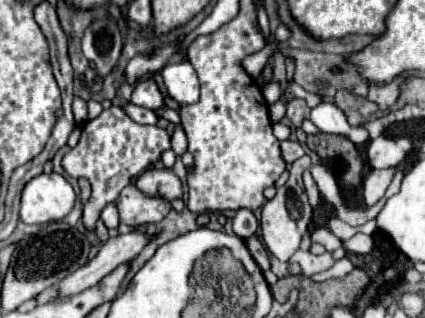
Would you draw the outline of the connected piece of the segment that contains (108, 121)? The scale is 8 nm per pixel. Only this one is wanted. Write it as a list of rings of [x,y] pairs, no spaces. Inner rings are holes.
[[[113,105],[111,109],[105,109],[97,119],[87,121],[83,125],[77,147],[73,147],[63,157],[65,171],[71,177],[87,177],[93,187],[91,199],[85,203],[85,211],[83,211],[85,227],[93,229],[101,209],[109,201],[115,201],[121,189],[125,189],[131,179],[151,169],[161,159],[161,153],[167,149],[171,149],[171,137],[165,129],[139,125],[121,107]]]

